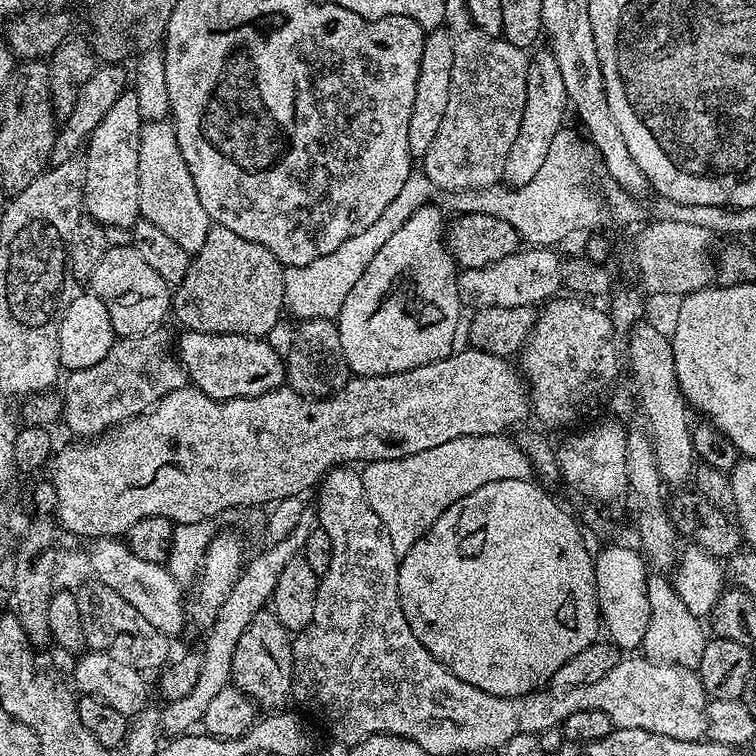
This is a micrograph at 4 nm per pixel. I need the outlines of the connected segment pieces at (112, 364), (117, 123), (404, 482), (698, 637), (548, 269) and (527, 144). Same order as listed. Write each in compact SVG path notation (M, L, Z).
M160 331L117 339L102 362L67 373L63 381L62 421L74 435L80 436L76 438L103 434L153 408L174 389L189 387L188 371L173 353L168 353L168 336Z
M126 90L106 110L106 118L98 122L86 145L88 157L83 157L84 199L82 208L93 220L109 229L131 229L141 219L138 198L138 146L142 119L138 108L138 98L132 90Z
M507 435L499 436L463 436L454 438L454 442L442 442L442 446L434 446L434 450L422 450L422 454L410 454L410 458L394 458L386 462L364 464L360 477L366 490L366 502L370 502L370 510L378 514L385 534L390 538L390 546L394 546L397 557L405 556L418 542L418 538L458 498L466 498L466 494L474 494L478 486L486 486L486 482L502 482L503 480L527 480L533 475L532 463L528 456L515 443L508 441Z
M652 574L648 578L648 597L650 598L650 626L646 626L646 638L642 645L642 652L647 659L654 660L658 664L677 664L683 668L699 669L702 650L706 643L704 628L701 621L690 610L686 610L686 602L678 598L676 588L671 579L664 574Z
M524 246L520 251L502 258L485 268L465 268L456 277L461 305L465 309L493 308L494 306L543 305L561 291L560 279L566 272L560 269L560 260L548 246Z
M544 50L531 57L526 74L526 110L522 110L522 126L518 126L518 138L514 138L514 146L510 146L510 154L506 158L504 175L505 185L521 188L534 174L538 174L542 162L546 162L546 154L550 154L550 142L554 142L554 134L565 127L564 108L569 107L566 86L562 84L562 73L558 70L558 62L550 50Z

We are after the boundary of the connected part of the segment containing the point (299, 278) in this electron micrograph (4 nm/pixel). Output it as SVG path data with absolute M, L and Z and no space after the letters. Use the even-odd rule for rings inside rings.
M379 219L362 230L360 234L342 242L338 249L314 259L303 267L286 266L283 272L283 296L287 311L292 312L300 320L314 317L335 319L340 313L342 302L365 273L371 259L390 238L390 236L384 236L384 232L376 228L376 224L380 224Z

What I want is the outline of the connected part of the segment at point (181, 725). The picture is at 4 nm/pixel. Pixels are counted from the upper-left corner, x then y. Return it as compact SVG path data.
M305 506L302 510L302 518L298 518L294 530L290 530L286 538L269 543L267 545L269 548L265 552L258 553L253 560L251 557L243 565L240 577L234 582L230 594L226 594L226 602L222 602L211 628L207 629L205 636L208 637L204 640L204 648L202 647L202 671L198 674L198 682L194 682L194 690L190 690L186 698L169 700L163 705L165 708L160 712L160 726L169 737L191 733L203 721L206 706L210 706L218 690L229 687L232 679L234 646L238 646L238 638L242 638L242 630L246 630L252 619L269 607L274 586L278 582L278 574L286 570L286 562L303 553L306 538L310 538L316 527L318 527L317 513L311 507Z

